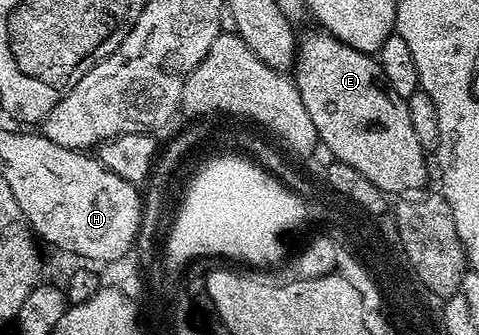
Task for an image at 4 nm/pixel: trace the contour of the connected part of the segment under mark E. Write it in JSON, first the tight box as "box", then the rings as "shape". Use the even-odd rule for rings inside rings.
{"box":[293,32,428,196],"shape":[[[318,32],[319,34],[307,34],[298,39],[297,57],[293,67],[293,81],[299,90],[301,100],[305,104],[305,112],[309,112],[309,117],[313,119],[313,128],[317,128],[317,136],[321,143],[322,149],[327,149],[331,153],[330,157],[336,162],[344,162],[353,168],[357,168],[357,172],[361,172],[361,176],[365,176],[365,180],[373,180],[373,184],[377,184],[377,188],[381,188],[384,194],[388,196],[399,196],[404,190],[424,189],[427,183],[427,158],[428,151],[424,150],[421,140],[417,140],[417,132],[413,132],[413,123],[409,120],[409,108],[406,101],[398,96],[387,87],[385,80],[385,72],[381,72],[378,57],[362,54],[357,48],[349,48],[349,44],[345,44],[341,40],[337,40],[329,33]]]}

